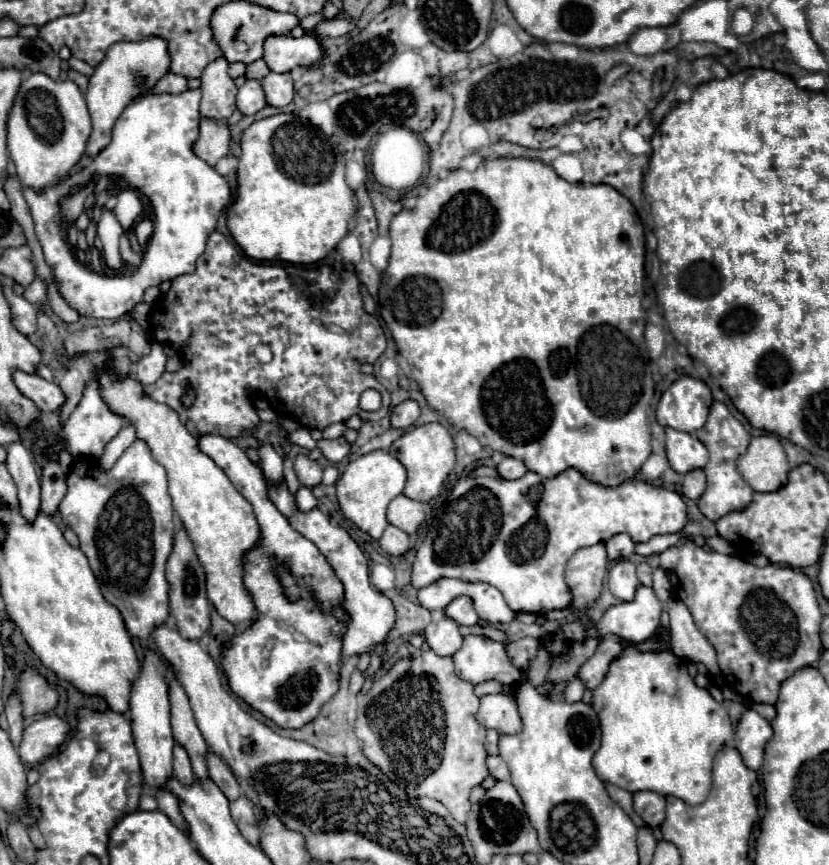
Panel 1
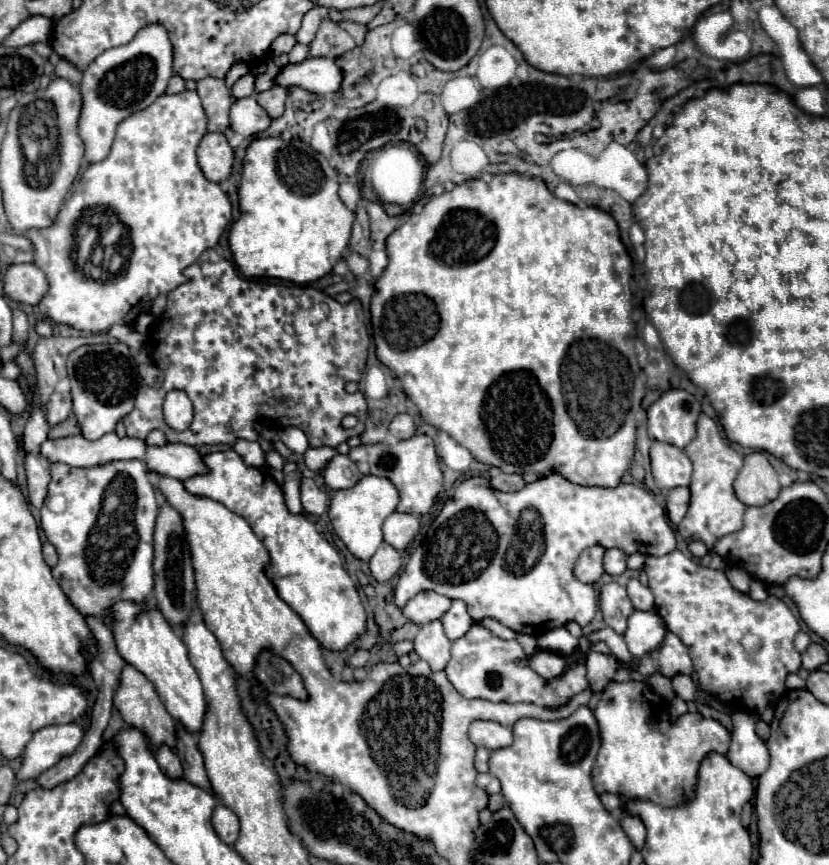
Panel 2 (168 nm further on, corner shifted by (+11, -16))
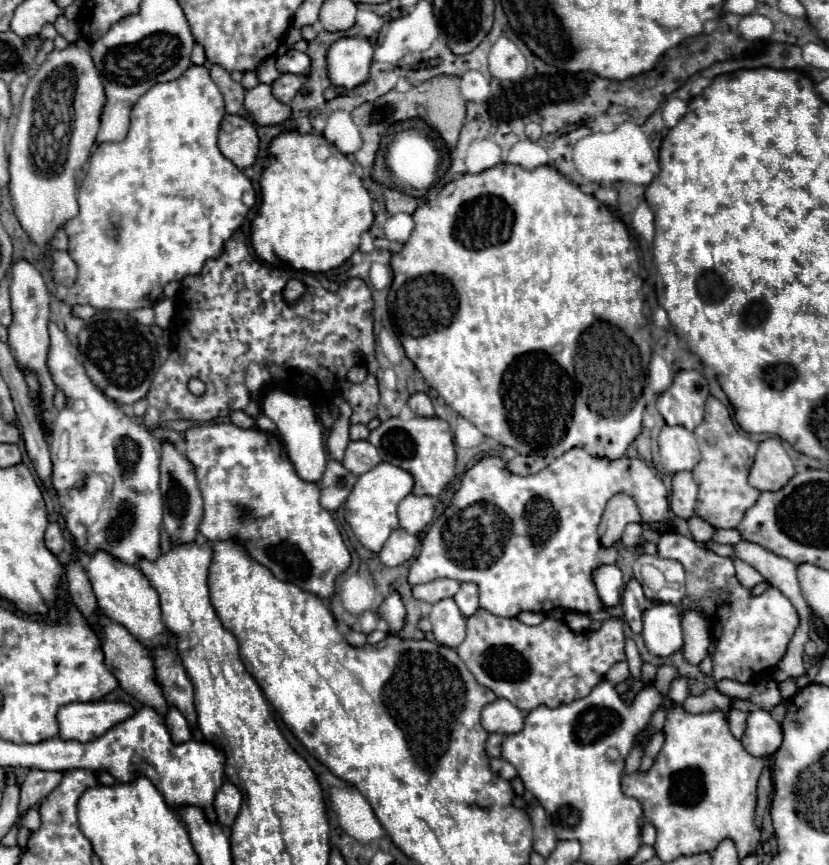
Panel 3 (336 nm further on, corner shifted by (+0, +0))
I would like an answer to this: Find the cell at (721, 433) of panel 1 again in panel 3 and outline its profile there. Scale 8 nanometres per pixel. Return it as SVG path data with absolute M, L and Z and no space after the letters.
M709 396L705 402L705 420L695 428L695 436L701 448L701 462L693 468L693 480L699 486L695 514L713 528L737 528L737 524L743 520L743 514L759 498L759 490L747 484L757 442L745 438L735 428L729 408L713 396Z

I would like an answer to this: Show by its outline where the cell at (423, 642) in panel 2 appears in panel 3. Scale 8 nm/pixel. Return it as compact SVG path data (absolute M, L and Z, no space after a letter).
M453 598L439 600L433 606L429 620L433 624L433 634L439 644L457 648L465 638L465 618L461 616Z

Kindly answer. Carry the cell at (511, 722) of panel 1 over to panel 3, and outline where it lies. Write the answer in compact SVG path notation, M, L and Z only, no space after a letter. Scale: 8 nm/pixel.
M495 700L483 708L481 724L487 732L499 734L515 734L521 732L525 720L525 712L517 706L509 704L509 700Z

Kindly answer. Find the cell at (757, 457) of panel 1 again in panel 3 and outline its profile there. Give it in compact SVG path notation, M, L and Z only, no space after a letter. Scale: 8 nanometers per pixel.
M769 438L759 444L753 468L749 472L749 484L759 492L781 490L795 474L795 466L785 452L781 440Z

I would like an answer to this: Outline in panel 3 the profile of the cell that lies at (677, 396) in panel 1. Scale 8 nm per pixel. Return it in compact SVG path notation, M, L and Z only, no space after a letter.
M679 370L673 384L659 394L657 410L669 426L695 430L703 420L703 406L709 396L707 380L697 370Z

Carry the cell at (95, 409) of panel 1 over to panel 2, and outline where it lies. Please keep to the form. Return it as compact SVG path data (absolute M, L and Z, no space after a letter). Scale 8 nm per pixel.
M126 344L80 346L68 356L68 376L72 384L72 416L82 428L86 440L100 440L106 432L114 432L116 422L134 408L134 394L140 384L138 368Z

